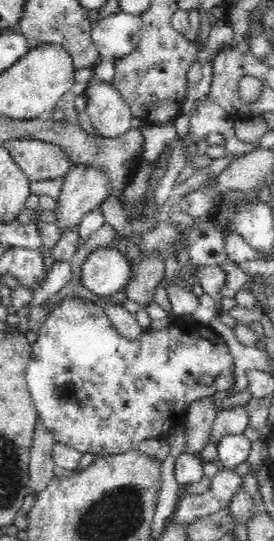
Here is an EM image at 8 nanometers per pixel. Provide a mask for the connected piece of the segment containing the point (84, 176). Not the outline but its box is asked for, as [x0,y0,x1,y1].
[56,164,111,233]

